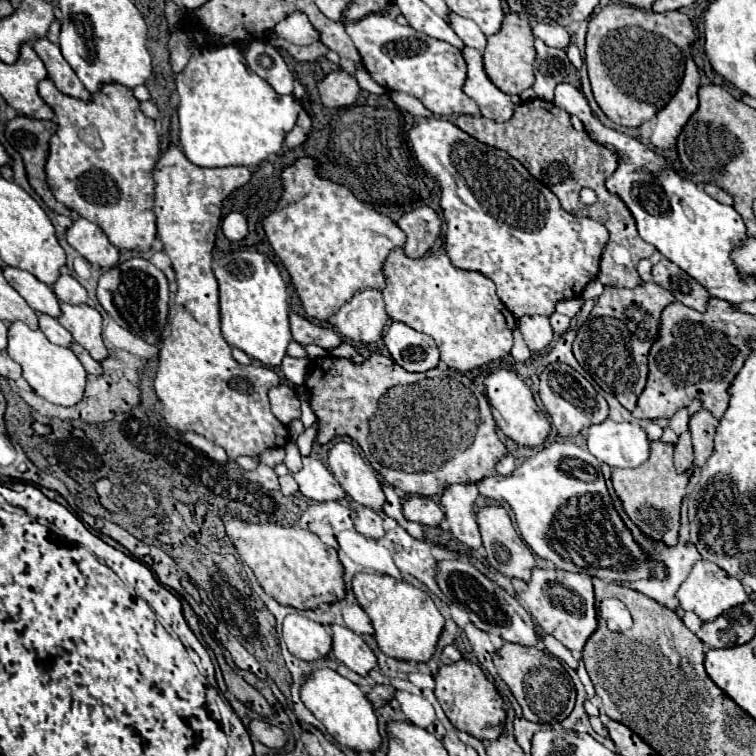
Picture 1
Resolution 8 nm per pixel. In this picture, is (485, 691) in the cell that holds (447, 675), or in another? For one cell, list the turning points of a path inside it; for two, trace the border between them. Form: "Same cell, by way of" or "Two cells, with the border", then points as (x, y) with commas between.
Same cell, by way of (458, 680)

